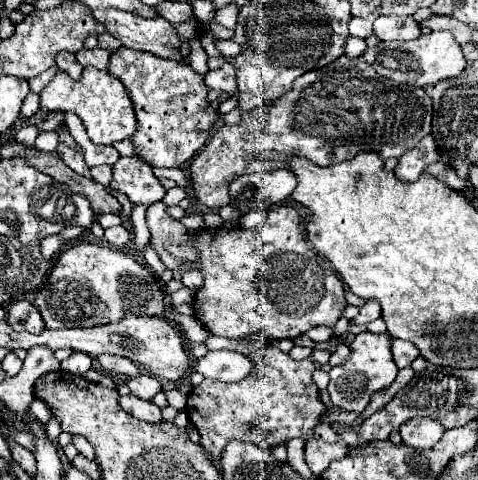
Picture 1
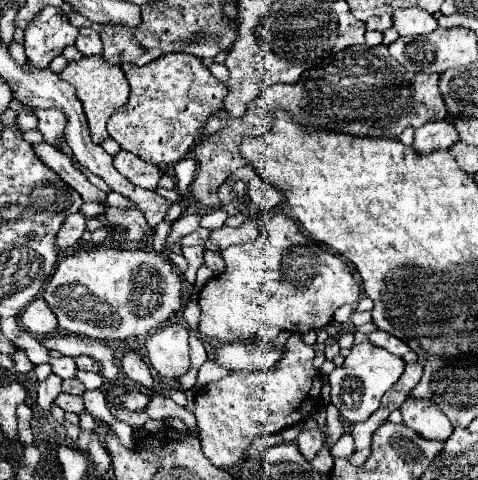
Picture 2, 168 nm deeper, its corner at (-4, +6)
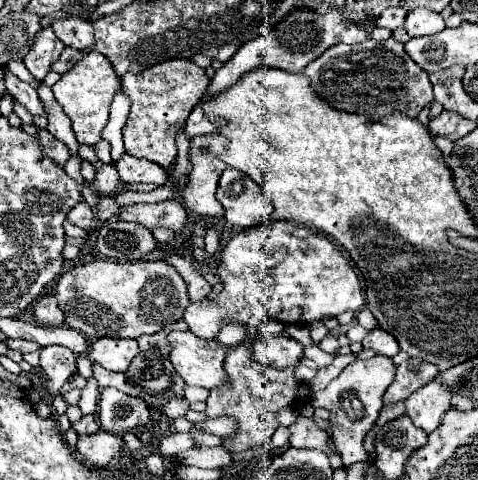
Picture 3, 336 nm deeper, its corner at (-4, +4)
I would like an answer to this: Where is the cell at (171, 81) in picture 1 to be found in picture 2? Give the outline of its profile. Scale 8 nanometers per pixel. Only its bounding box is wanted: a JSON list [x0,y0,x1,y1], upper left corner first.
[107,54,227,164]

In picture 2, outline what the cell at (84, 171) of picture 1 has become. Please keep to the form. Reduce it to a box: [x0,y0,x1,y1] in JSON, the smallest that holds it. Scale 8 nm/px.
[31,108,65,146]

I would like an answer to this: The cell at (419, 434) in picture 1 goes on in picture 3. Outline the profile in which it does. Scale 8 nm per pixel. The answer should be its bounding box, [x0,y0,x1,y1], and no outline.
[405,380,451,434]

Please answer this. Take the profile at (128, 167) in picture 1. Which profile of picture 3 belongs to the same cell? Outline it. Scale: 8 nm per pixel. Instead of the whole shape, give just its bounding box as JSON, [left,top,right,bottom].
[115,154,169,186]

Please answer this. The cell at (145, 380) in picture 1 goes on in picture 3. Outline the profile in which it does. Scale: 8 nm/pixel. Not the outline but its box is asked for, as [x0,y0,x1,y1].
[89,338,139,372]

